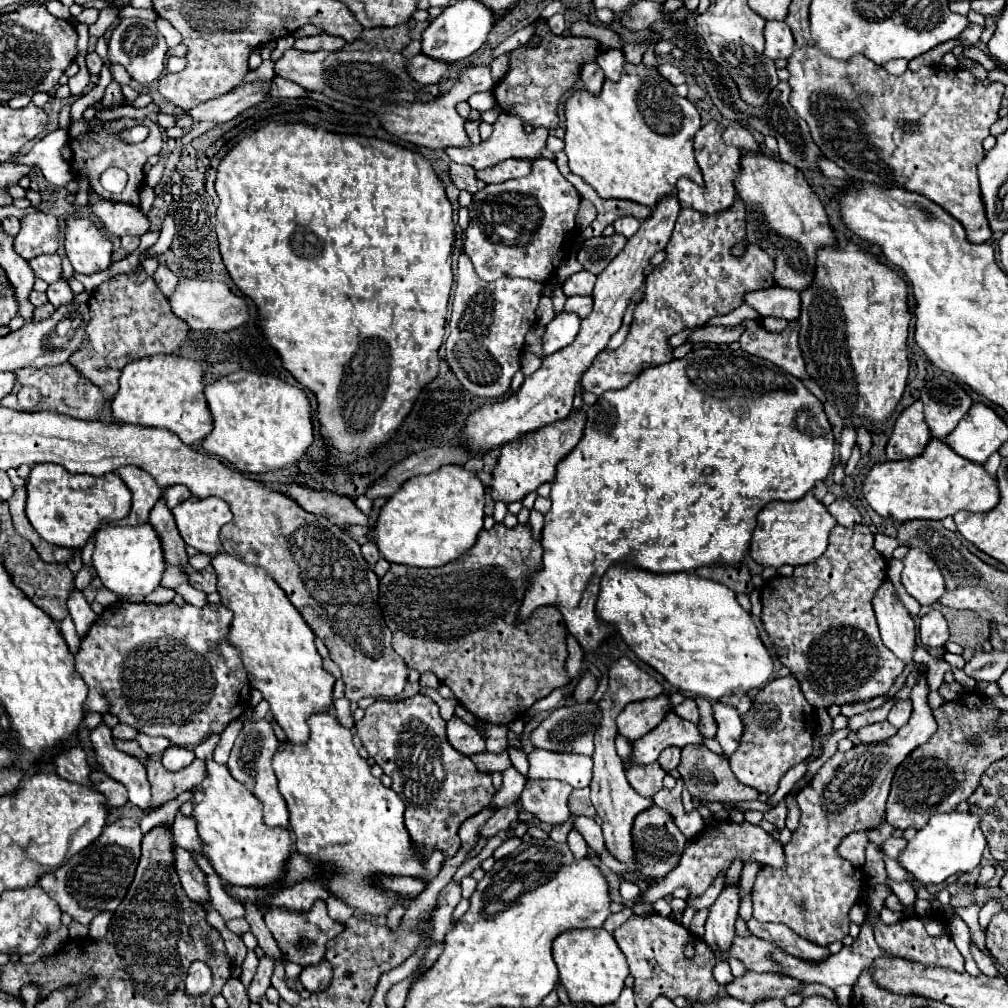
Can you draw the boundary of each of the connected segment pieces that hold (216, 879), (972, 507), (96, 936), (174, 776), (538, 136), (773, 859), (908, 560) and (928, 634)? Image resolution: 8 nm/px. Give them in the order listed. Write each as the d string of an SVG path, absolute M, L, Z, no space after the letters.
M192 854L196 864L206 873L210 903L213 908L223 917L225 921L236 917L244 917L245 909L242 904L237 903L233 898L228 895L222 887L222 879L214 871L209 861L202 857L202 855Z
M932 439L924 453L906 461L884 461L872 467L864 479L862 493L870 507L896 521L910 519L944 519L958 511L990 511L1000 501L996 477L988 475L984 465L972 463L952 451L942 439Z
M104 911L104 913L98 913L92 923L90 923L90 933L88 937L94 939L94 941L100 941L104 935L106 935L106 929L108 929L108 923L110 923L110 911Z
M148 757L146 771L148 771L148 781L152 785L150 809L160 807L166 801L178 797L182 791L196 787L196 783L202 783L202 779L206 775L202 759L194 759L192 765L188 765L186 769L172 773L172 771L166 771L158 759Z
M500 113L500 117L496 119L494 123L494 133L490 135L488 141L482 141L478 143L476 147L448 147L446 153L450 155L452 161L456 163L466 163L474 169L484 169L484 167L490 167L490 165L496 165L498 161L504 161L509 158L514 159L529 159L534 160L541 155L541 151L546 148L546 140L549 137L549 132L544 127L538 127L533 132L528 133L524 131L524 125L520 119L516 119L514 115L508 115L508 113Z
M712 819L712 821L708 821L704 825L700 835L696 835L694 839L688 841L686 851L684 851L676 871L672 871L668 877L664 877L656 885L652 885L646 891L642 891L642 895L644 895L644 899L648 903L654 903L660 897L672 895L678 887L684 887L684 889L690 891L692 897L698 897L714 883L714 879L718 875L722 875L722 873L726 873L730 869L734 859L740 859L742 863L756 861L762 867L770 865L774 869L780 869L786 863L784 845L778 839L774 839L770 833L766 833L760 825L752 825L748 821L734 823L734 821L714 821Z
M910 549L904 557L902 585L924 607L934 605L944 593L944 577L936 563L920 549Z
M928 609L920 619L920 641L926 647L944 647L948 641L948 623L936 609Z

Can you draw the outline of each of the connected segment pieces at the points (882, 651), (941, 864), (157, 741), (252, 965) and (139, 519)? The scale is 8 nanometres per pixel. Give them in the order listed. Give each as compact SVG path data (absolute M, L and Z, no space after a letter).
M860 523L854 529L846 529L842 525L834 527L828 549L818 561L798 565L792 577L776 575L766 583L762 591L764 629L776 645L780 661L800 681L802 693L812 707L858 703L884 695L892 687L894 679L902 673L904 663L896 659L896 655L882 643L876 615L872 611L872 599L886 581L886 575L888 561L876 551L872 531Z
M970 811L960 813L940 813L934 815L924 829L916 833L912 841L908 841L906 851L900 855L898 863L910 871L914 879L918 879L922 885L926 883L942 883L950 875L958 871L974 871L980 861L982 853L986 849L986 839L980 829L980 819L978 815L972 815Z
M138 733L136 743L138 743L148 755L162 753L164 749L170 747L170 741L168 741L168 739L164 739L164 737L148 737L148 735L144 735L144 733Z
M248 951L244 963L242 963L242 975L240 975L240 981L248 987L248 983L254 979L256 975L256 969L258 969L258 959L256 959L256 953L254 951Z
M120 467L120 471L116 473L132 493L132 509L128 517L122 519L120 523L122 525L146 523L150 509L162 497L162 489L156 485L152 475L148 475L146 471L140 471L140 467Z

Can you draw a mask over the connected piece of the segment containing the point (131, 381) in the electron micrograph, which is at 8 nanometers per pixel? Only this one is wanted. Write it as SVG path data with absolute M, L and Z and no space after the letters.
M162 353L144 357L122 369L120 389L112 399L112 415L120 423L168 429L186 445L192 445L212 431L212 415L208 415L208 403L204 403L204 387L206 377L198 361Z

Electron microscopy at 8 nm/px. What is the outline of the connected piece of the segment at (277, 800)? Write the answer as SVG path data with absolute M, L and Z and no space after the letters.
M248 707L246 713L242 715L242 731L232 747L230 759L228 759L228 769L232 777L240 783L244 783L262 803L264 803L264 821L270 827L288 827L288 809L284 797L278 793L278 779L272 769L272 757L276 755L280 741L274 735L272 723L268 719L250 719L250 713L254 713L254 707Z

